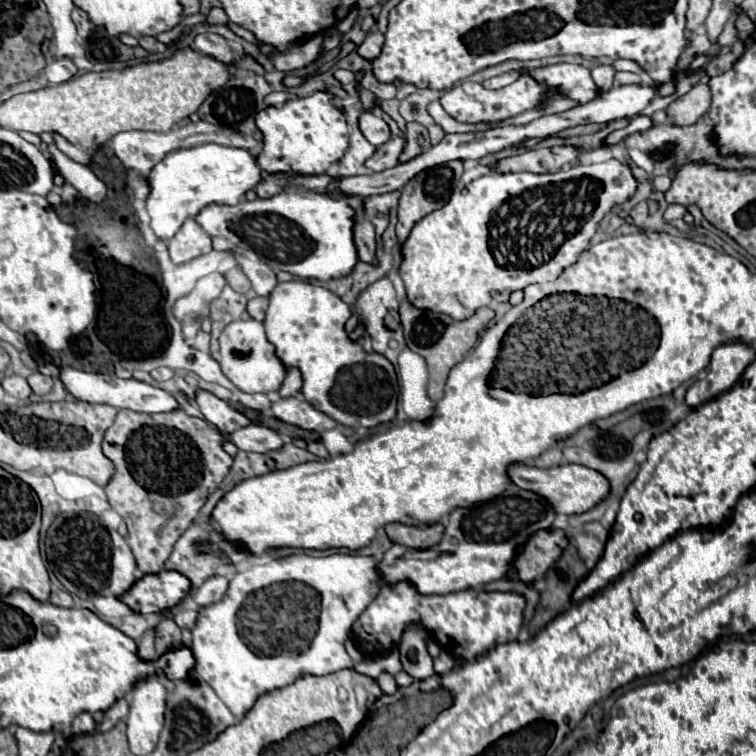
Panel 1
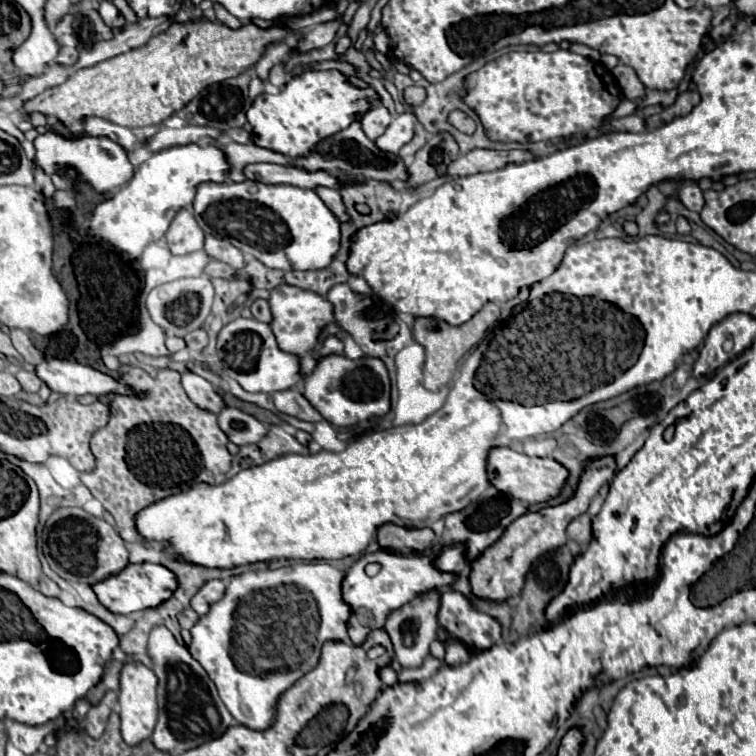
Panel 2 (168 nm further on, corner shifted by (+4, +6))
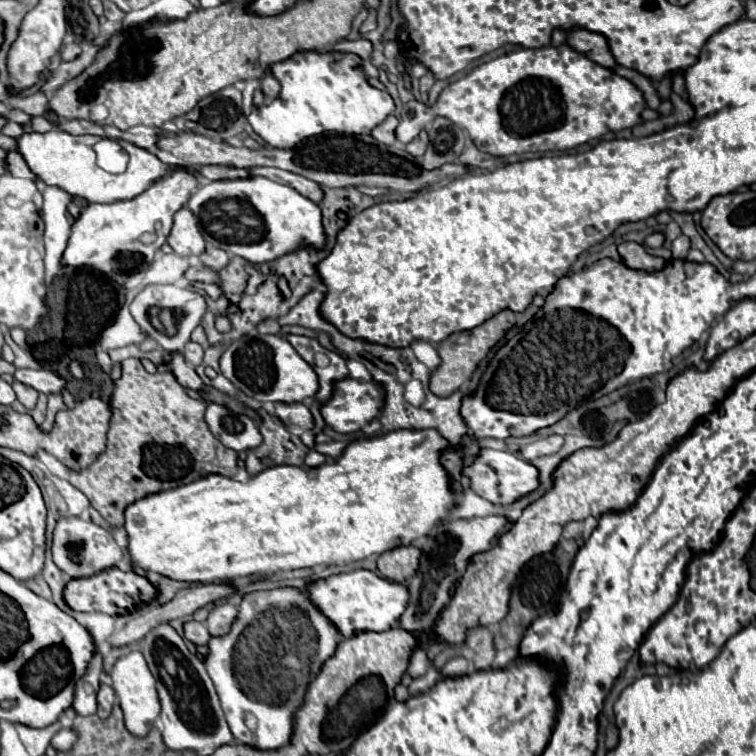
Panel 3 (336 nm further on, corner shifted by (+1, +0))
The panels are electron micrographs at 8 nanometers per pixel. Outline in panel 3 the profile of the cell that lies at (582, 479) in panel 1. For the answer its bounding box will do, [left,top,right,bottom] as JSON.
[462,449,538,505]

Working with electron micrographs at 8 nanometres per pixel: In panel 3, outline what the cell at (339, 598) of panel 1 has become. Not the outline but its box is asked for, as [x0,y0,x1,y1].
[206,587,340,751]

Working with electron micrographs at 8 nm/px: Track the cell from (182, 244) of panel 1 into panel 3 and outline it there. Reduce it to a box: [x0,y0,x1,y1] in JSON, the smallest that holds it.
[168,207,206,255]

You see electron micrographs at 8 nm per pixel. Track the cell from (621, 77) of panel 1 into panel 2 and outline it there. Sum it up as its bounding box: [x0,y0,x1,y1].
[611,63,645,101]

